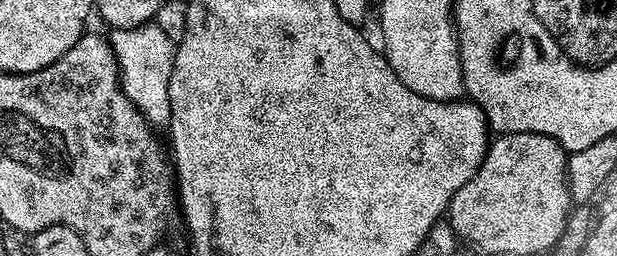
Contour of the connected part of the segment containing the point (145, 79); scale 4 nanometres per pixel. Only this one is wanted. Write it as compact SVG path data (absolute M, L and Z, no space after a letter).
M153 21L133 29L112 30L110 34L111 51L115 54L115 64L119 66L119 86L125 97L129 97L148 123L156 128L166 128L171 121L169 77L173 77L176 44L171 43Z

